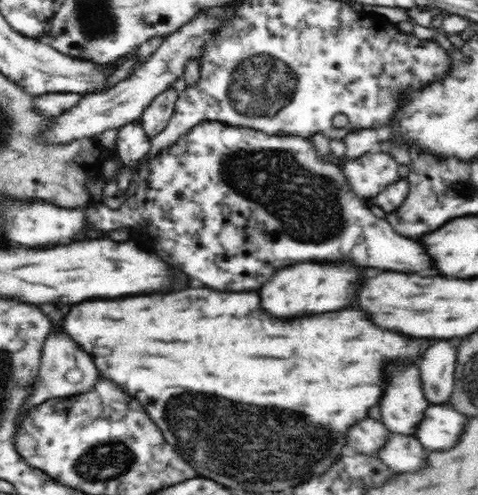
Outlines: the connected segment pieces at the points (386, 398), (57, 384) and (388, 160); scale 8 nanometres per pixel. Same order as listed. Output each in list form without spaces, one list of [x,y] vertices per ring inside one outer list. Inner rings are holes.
[[[408,364],[390,368],[388,386],[380,400],[380,414],[386,428],[394,433],[414,436],[415,426],[427,406],[418,366]]]
[[[46,338],[44,350],[42,350],[42,366],[40,366],[36,386],[34,386],[34,398],[30,398],[30,406],[34,406],[34,402],[44,401],[42,398],[62,398],[62,396],[86,394],[96,386],[96,382],[98,382],[98,370],[90,366],[90,358],[86,358],[82,350],[74,350],[74,346],[66,342],[66,338]]]
[[[377,149],[344,161],[343,165],[354,193],[366,198],[374,198],[390,183],[400,179],[399,164],[394,157]]]

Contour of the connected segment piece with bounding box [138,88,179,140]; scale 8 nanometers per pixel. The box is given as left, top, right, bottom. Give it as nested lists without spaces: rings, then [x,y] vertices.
[[[166,90],[154,98],[153,102],[142,112],[138,122],[144,127],[146,135],[152,140],[167,124],[175,110],[179,92]]]

